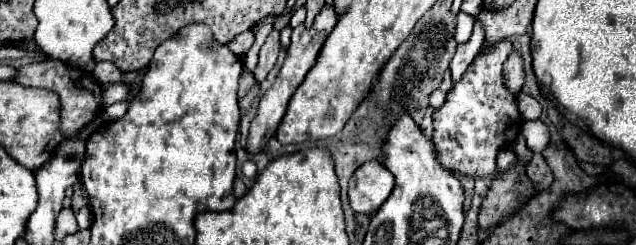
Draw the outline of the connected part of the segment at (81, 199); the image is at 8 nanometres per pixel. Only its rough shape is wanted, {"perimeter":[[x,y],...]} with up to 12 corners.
{"perimeter":[[75,184],[73,212],[79,212],[87,204],[83,184]]}

